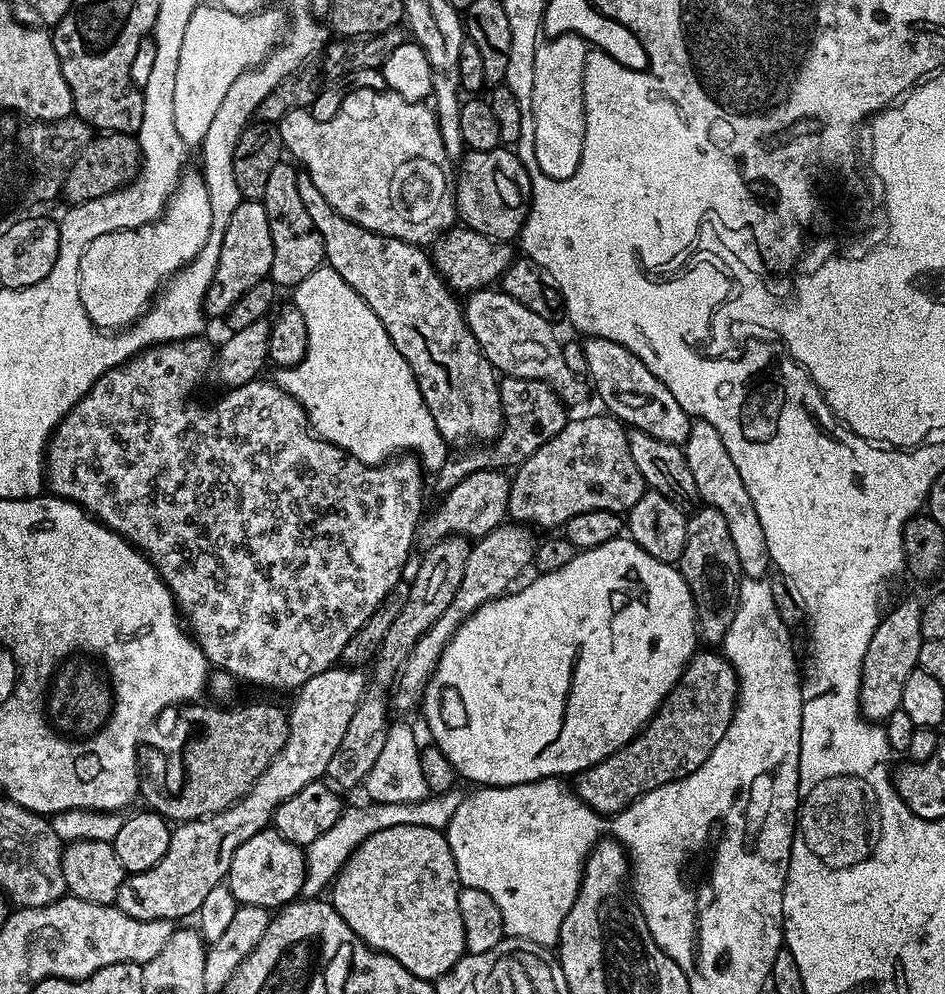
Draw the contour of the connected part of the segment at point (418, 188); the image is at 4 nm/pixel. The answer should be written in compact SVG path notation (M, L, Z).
M352 88L345 91L342 106L338 106L338 114L330 122L318 122L308 108L295 108L278 121L278 127L283 151L293 156L291 159L310 178L318 194L342 218L371 232L417 246L431 245L457 223L450 176L444 173L444 164L449 159L435 111L427 103L410 102L379 88Z

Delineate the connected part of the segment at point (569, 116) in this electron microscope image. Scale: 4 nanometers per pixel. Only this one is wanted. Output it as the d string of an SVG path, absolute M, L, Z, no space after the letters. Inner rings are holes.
M544 29L536 31L532 36L532 84L528 84L528 124L532 124L532 149L526 154L526 160L540 160L526 162L528 168L539 168L552 176L566 176L570 172L577 172L578 152L580 152L580 138L582 126L586 126L586 98L590 93L582 86L582 44L574 38L562 38L548 46Z

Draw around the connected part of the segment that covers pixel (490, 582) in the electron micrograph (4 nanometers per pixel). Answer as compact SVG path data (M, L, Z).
M505 522L471 545L456 595L451 599L450 606L443 610L442 616L429 627L432 636L436 636L436 644L440 644L440 640L450 639L459 630L463 620L473 616L486 602L505 595L517 583L515 580L519 578L520 571L532 563L534 539L532 540L531 534L533 535L527 527Z

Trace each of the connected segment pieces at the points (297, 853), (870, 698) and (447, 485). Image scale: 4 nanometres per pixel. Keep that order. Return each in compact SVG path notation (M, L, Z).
M271 831L256 832L254 838L246 838L228 867L226 883L237 905L249 904L269 910L279 910L292 903L306 888L305 853L301 845L282 840Z
M904 600L889 616L887 613L874 630L874 638L870 638L870 646L866 646L860 683L860 713L866 720L887 721L888 716L900 708L902 690L906 690L910 674L917 671L918 650L922 650L922 614L921 601Z
M504 378L498 384L500 390L500 407L504 413L504 426L500 429L491 446L476 446L471 450L461 451L459 454L449 455L442 461L440 467L435 469L437 493L443 494L458 486L471 472L480 472L483 468L494 468L497 470L512 470L530 454L534 454L554 434L558 434L564 425L568 423L570 416L566 414L566 405L557 396L554 389L541 380L518 380L515 378Z

